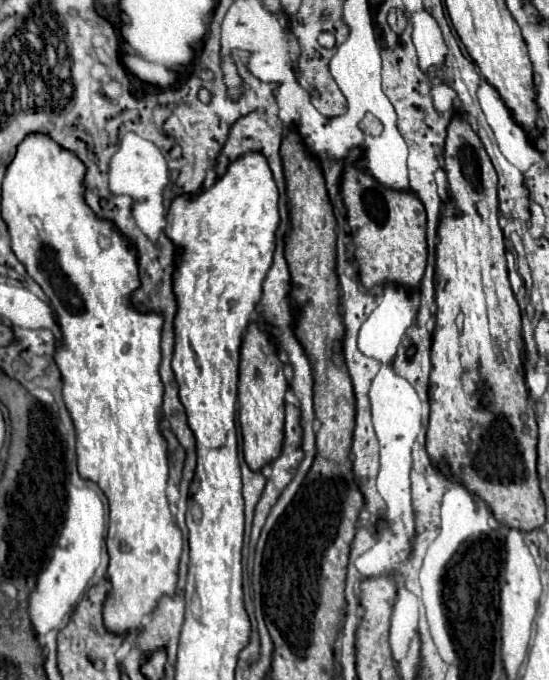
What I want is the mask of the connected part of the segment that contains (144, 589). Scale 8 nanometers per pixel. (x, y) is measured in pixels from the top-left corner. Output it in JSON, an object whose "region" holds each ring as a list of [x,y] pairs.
{"region":[[[29,134],[17,148],[17,154],[13,158],[13,162],[9,164],[5,178],[3,178],[3,192],[1,192],[1,210],[3,210],[3,220],[9,226],[9,234],[11,234],[11,246],[15,256],[25,264],[27,274],[43,288],[43,292],[47,294],[53,310],[57,312],[59,318],[59,328],[61,328],[61,342],[57,346],[57,354],[55,354],[55,362],[61,370],[63,376],[63,400],[65,406],[69,410],[69,416],[73,420],[75,426],[75,438],[77,438],[77,468],[79,468],[79,476],[85,480],[95,482],[103,494],[107,496],[109,502],[109,534],[107,534],[107,552],[109,552],[109,570],[107,570],[107,578],[111,582],[111,590],[103,602],[103,626],[107,632],[111,634],[135,634],[139,630],[139,624],[143,620],[145,614],[153,612],[157,602],[163,596],[175,596],[177,590],[177,566],[179,566],[179,558],[181,558],[181,548],[183,548],[183,540],[181,540],[181,530],[173,520],[173,514],[169,510],[167,504],[167,496],[165,496],[165,486],[167,486],[167,446],[165,446],[165,438],[161,436],[159,430],[159,418],[161,418],[161,402],[163,402],[163,382],[159,376],[159,362],[161,362],[161,326],[163,326],[163,316],[161,314],[141,314],[135,312],[131,308],[129,296],[135,288],[139,288],[139,270],[137,270],[137,252],[133,250],[133,246],[129,246],[129,240],[117,232],[113,228],[111,222],[99,220],[91,208],[85,204],[83,200],[83,178],[85,178],[85,166],[83,162],[69,150],[63,150],[59,144],[55,144],[47,134]]]}

